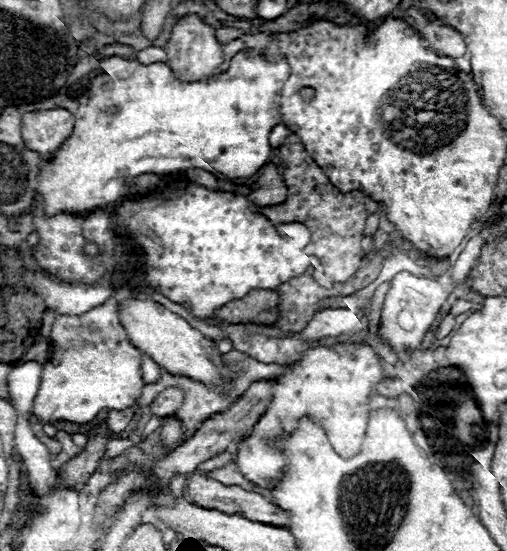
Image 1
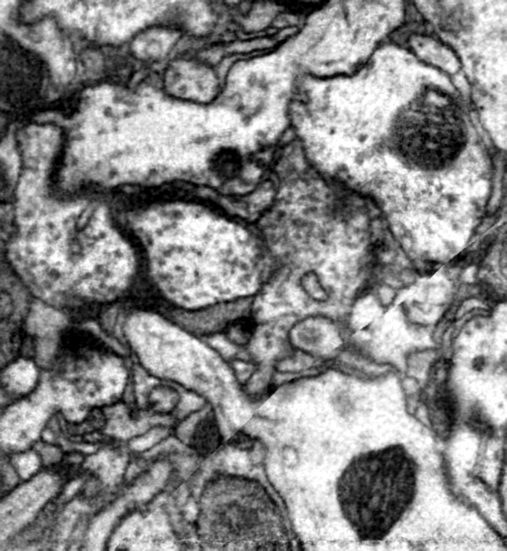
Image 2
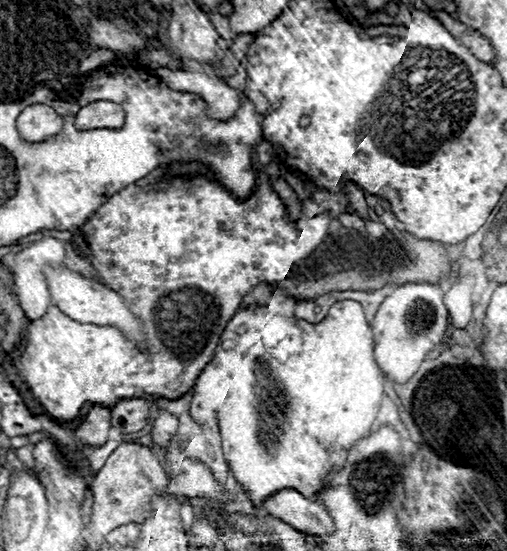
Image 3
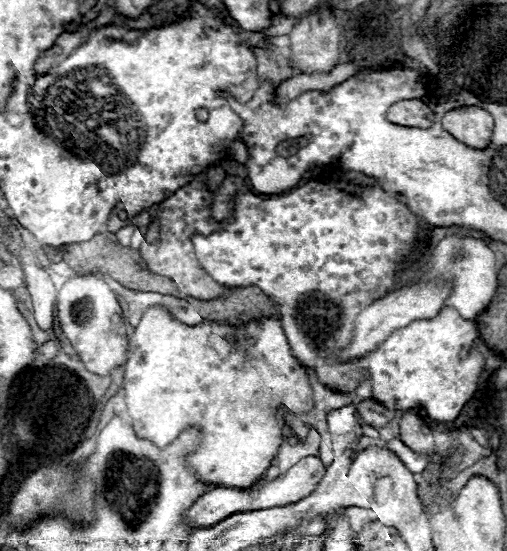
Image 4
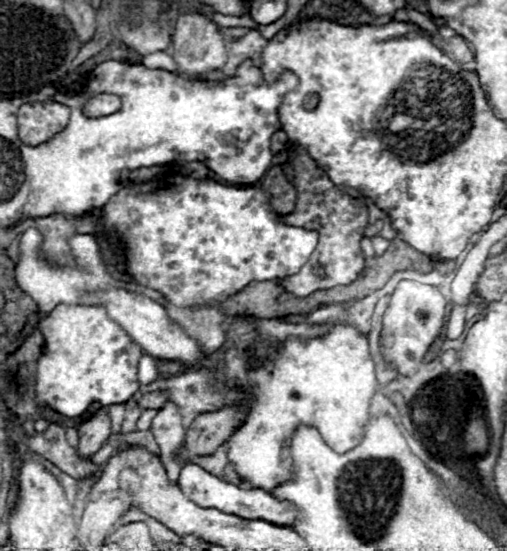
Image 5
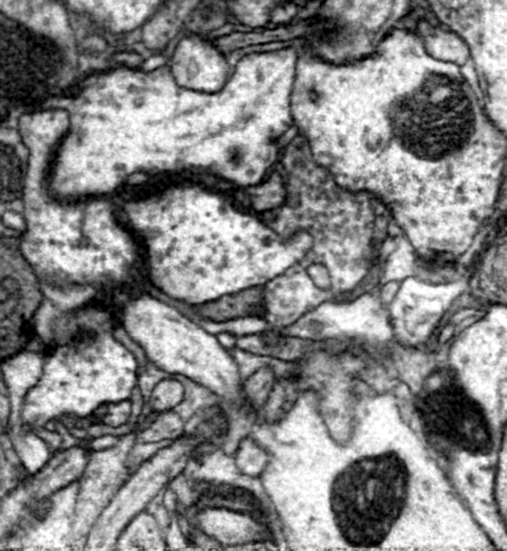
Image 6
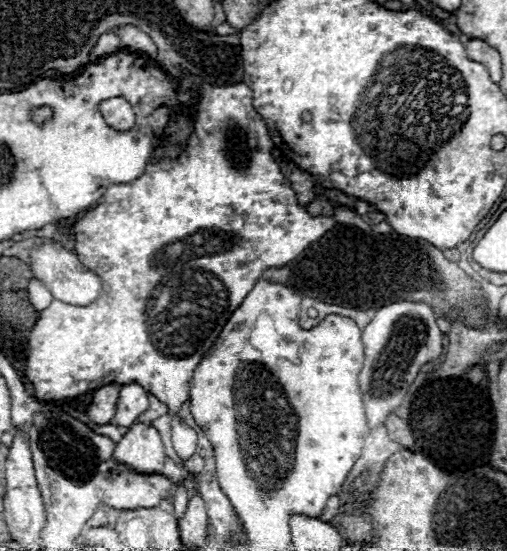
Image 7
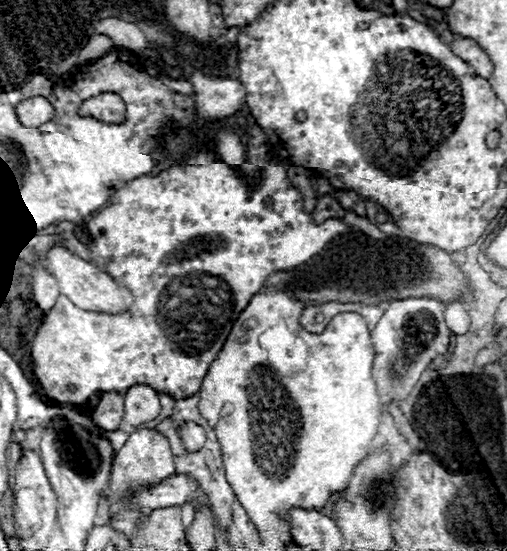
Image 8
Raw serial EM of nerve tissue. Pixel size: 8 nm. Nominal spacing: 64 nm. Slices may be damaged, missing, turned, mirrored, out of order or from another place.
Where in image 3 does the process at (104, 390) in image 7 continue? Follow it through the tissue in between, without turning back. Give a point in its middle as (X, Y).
(94, 431)

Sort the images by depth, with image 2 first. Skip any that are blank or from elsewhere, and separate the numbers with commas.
2, 6, 1, 5, 4, 3, 8, 7

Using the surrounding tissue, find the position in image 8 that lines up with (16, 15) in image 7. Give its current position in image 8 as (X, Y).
(9, 14)

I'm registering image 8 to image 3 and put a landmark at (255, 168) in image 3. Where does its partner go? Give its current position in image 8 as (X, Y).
(253, 158)

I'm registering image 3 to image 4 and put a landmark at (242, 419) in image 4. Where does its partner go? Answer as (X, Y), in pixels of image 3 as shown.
(263, 418)

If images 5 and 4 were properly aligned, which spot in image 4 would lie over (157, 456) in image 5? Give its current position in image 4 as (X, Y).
(355, 464)

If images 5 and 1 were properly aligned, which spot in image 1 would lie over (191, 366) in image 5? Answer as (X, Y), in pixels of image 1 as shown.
(196, 371)

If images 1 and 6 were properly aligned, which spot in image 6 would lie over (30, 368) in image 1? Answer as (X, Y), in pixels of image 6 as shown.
(25, 363)

